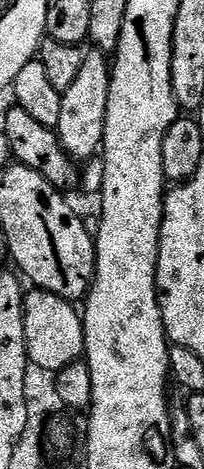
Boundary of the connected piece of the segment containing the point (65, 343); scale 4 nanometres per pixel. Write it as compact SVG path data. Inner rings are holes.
M32 288L23 299L23 322L27 360L34 368L36 365L48 375L54 375L84 356L83 319L80 310L72 302L44 289Z

